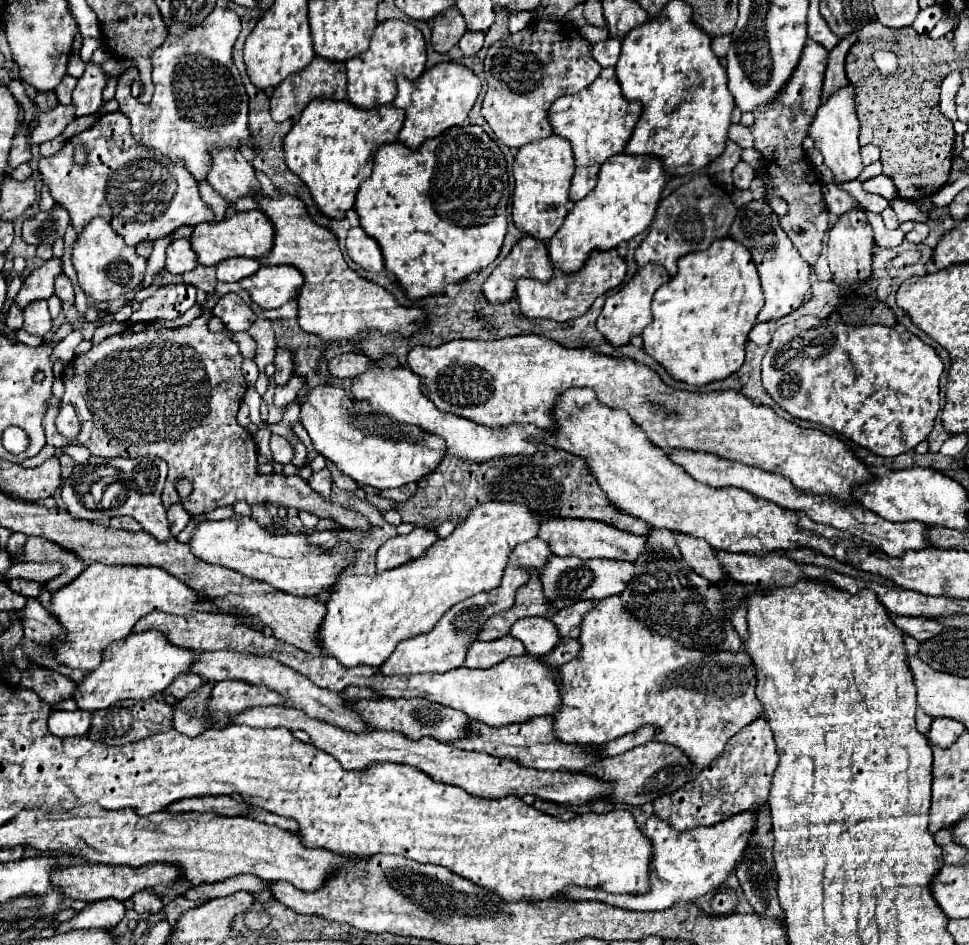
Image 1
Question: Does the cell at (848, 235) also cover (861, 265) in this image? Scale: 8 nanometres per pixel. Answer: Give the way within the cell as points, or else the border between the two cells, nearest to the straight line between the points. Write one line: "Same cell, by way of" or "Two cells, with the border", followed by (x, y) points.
Same cell, by way of (861, 248)

